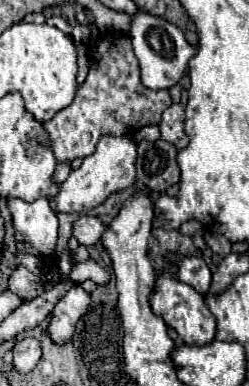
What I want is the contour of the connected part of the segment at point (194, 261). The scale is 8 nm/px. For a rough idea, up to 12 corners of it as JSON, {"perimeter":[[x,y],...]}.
{"perimeter":[[199,255],[181,259],[177,279],[205,295],[211,271]]}

